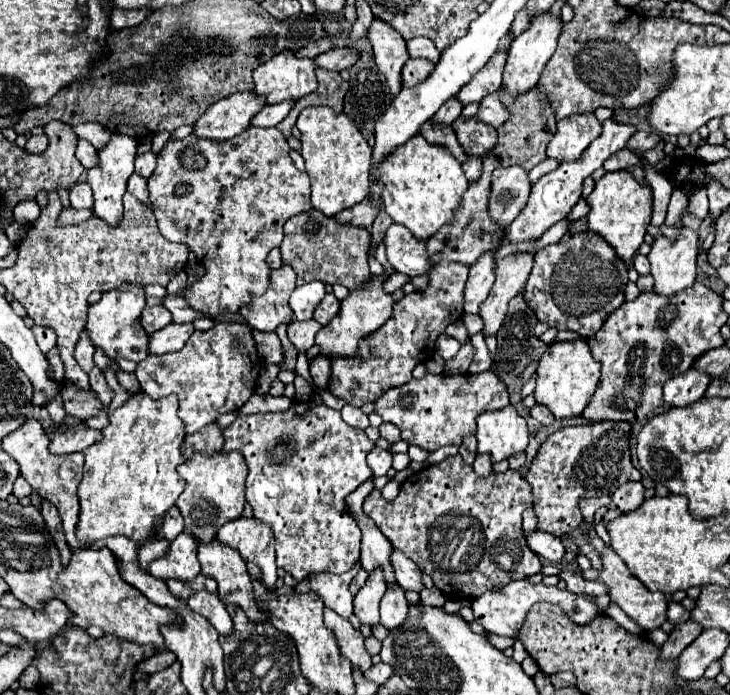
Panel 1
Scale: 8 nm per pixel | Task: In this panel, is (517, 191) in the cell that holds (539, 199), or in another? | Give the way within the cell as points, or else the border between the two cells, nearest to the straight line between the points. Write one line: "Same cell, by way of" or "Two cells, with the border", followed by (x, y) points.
Two cells, with the border (507, 229), (528, 203), (533, 183)

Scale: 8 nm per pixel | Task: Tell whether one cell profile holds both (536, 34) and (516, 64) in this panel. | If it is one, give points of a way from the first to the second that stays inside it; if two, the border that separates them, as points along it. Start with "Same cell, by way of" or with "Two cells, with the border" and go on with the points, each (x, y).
Same cell, by way of (530, 49)

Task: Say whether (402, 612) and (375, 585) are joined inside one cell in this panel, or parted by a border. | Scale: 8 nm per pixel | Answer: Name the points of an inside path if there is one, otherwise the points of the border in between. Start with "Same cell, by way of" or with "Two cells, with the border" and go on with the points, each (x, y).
Two cells, with the border (380, 623), (381, 616), (379, 611), (379, 605), (382, 601), (383, 593), (386, 593), (387, 585)

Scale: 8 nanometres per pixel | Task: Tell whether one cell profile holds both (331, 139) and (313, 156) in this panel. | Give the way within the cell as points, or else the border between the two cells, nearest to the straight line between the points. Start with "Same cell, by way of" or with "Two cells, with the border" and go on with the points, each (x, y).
Same cell, by way of (329, 149)

